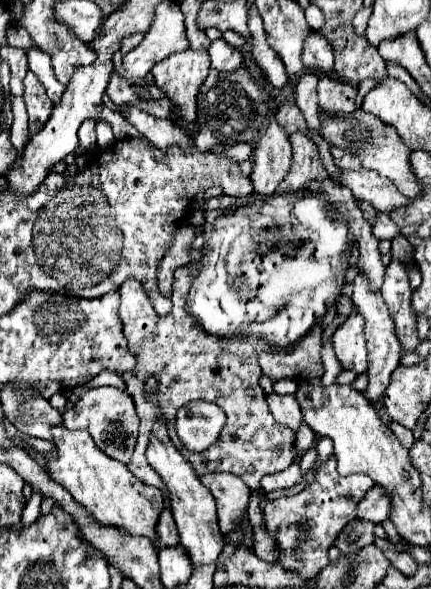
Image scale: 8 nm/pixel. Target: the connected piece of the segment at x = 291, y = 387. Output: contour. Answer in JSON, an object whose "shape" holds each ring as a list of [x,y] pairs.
{"shape":[[[285,378],[274,383],[273,391],[279,395],[294,394],[297,391],[298,385],[294,379]]]}

